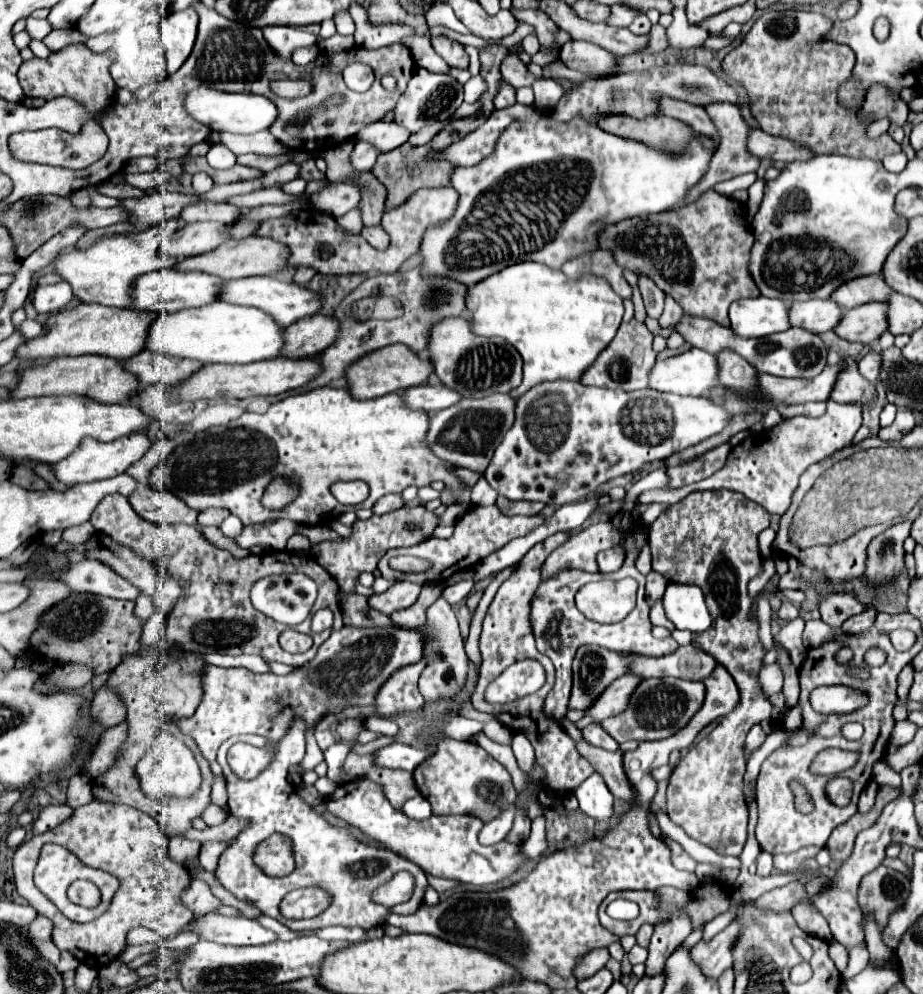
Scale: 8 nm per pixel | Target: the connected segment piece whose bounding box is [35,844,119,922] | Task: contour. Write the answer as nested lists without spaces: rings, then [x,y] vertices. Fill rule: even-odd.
[[[45,844],[45,846],[43,846],[41,856],[39,856],[39,864],[37,864],[37,868],[35,868],[35,884],[37,884],[37,888],[61,910],[63,916],[67,916],[69,920],[75,920],[75,922],[91,922],[91,920],[95,920],[97,916],[101,916],[101,914],[107,910],[107,906],[111,904],[113,894],[119,890],[119,880],[116,877],[109,874],[109,872],[103,872],[103,870],[85,866],[75,854],[71,854],[67,848],[57,846],[57,844]],[[75,880],[91,880],[95,886],[99,886],[103,900],[101,900],[101,904],[99,904],[97,908],[83,908],[83,906],[77,906],[77,904],[73,904],[73,902],[69,902],[69,898],[67,898],[67,888],[69,888],[69,884],[75,882]]]

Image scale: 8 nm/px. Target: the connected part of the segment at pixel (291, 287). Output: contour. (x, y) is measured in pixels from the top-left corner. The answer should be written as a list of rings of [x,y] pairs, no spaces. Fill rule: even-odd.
[[[251,276],[251,278],[227,280],[227,290],[223,290],[223,294],[219,294],[219,300],[231,302],[231,304],[255,306],[255,308],[263,310],[265,314],[271,314],[271,318],[275,318],[275,322],[279,322],[283,328],[303,316],[317,314],[317,310],[321,308],[317,294],[313,294],[309,288],[297,286],[293,282],[281,282],[273,276]]]

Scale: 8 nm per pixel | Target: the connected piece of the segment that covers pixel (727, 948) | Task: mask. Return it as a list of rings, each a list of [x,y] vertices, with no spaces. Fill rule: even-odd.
[[[731,922],[723,932],[719,932],[711,942],[699,942],[691,948],[691,958],[699,962],[699,970],[707,974],[707,978],[719,978],[723,970],[731,968],[733,956],[731,948],[741,932],[737,922]]]

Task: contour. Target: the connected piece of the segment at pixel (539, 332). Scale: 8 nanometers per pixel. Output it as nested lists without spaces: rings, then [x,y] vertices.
[[[521,262],[507,266],[487,280],[481,280],[467,290],[467,310],[471,330],[479,336],[499,336],[511,342],[523,358],[523,382],[519,388],[511,390],[513,400],[517,400],[531,386],[545,380],[579,380],[583,370],[593,364],[603,346],[607,346],[623,318],[621,298],[611,290],[609,282],[597,276],[585,276],[581,280],[569,280],[561,270],[547,268],[539,262]]]

